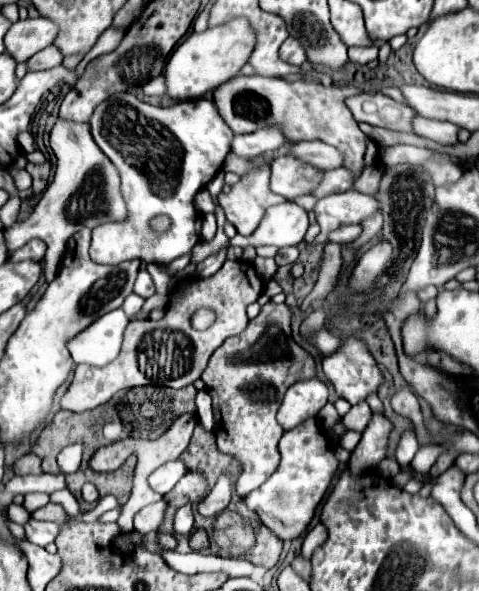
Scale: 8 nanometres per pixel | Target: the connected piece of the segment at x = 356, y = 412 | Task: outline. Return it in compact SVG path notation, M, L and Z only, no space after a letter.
M362 402L362 404L352 406L350 412L342 416L342 424L344 424L348 430L354 430L354 432L360 432L360 434L362 434L364 428L368 426L370 418L372 418L372 410L370 410L370 406L368 406L366 402Z

